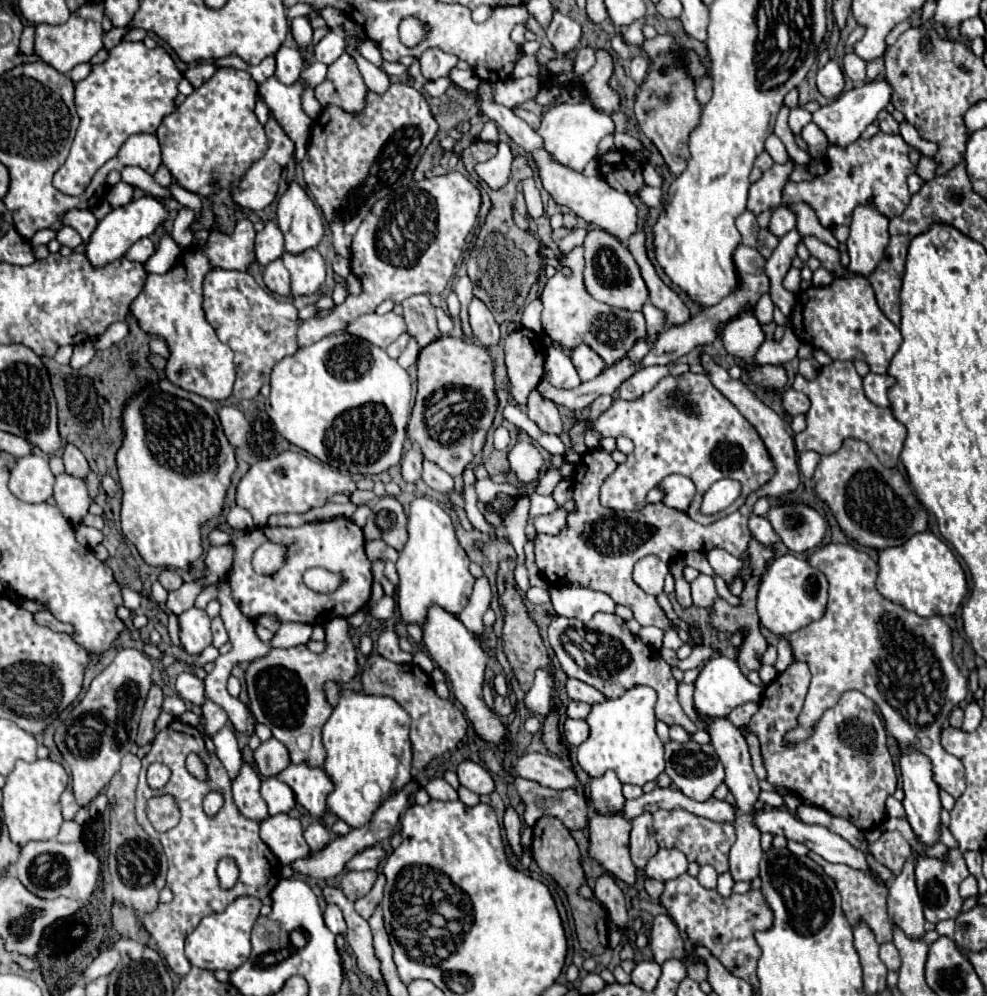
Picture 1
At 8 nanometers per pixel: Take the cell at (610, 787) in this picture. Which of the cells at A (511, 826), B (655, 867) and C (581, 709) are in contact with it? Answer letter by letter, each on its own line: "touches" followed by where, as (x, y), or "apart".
A: apart
B: apart
C: apart

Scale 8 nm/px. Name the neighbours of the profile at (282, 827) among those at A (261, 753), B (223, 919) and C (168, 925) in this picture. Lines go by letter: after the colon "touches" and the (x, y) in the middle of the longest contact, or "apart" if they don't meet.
A: apart
B: apart
C: touches (268, 846)

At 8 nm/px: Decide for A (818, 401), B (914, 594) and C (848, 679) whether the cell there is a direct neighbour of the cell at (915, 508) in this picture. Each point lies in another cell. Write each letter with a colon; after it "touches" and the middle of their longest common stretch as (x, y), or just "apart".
A: touches (867, 445)
B: touches (905, 542)
C: touches (856, 545)

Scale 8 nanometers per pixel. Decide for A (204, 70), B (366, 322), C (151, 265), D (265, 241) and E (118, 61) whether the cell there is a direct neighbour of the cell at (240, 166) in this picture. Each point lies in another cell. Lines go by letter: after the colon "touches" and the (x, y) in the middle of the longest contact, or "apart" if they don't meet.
A: touches (207, 80)
B: apart
C: apart
D: apart
E: touches (165, 117)

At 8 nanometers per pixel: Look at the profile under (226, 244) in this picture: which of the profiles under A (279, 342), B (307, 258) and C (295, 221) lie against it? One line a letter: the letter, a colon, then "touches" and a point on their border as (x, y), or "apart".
A: touches (213, 328)
B: apart
C: apart

